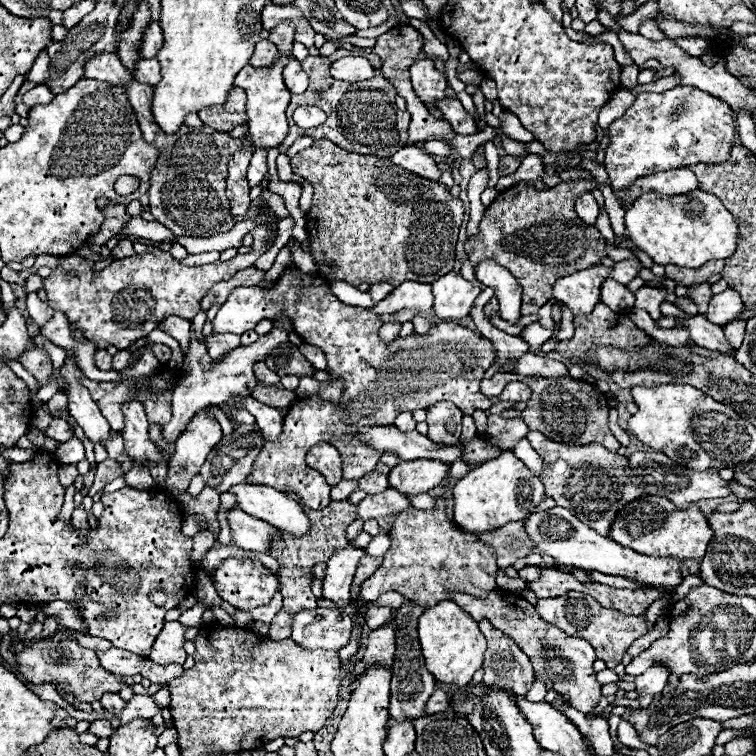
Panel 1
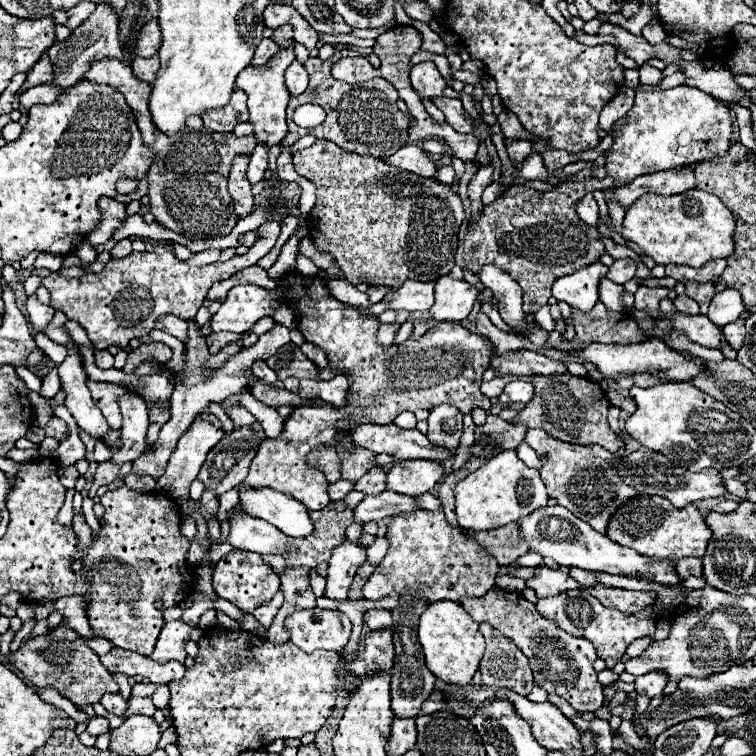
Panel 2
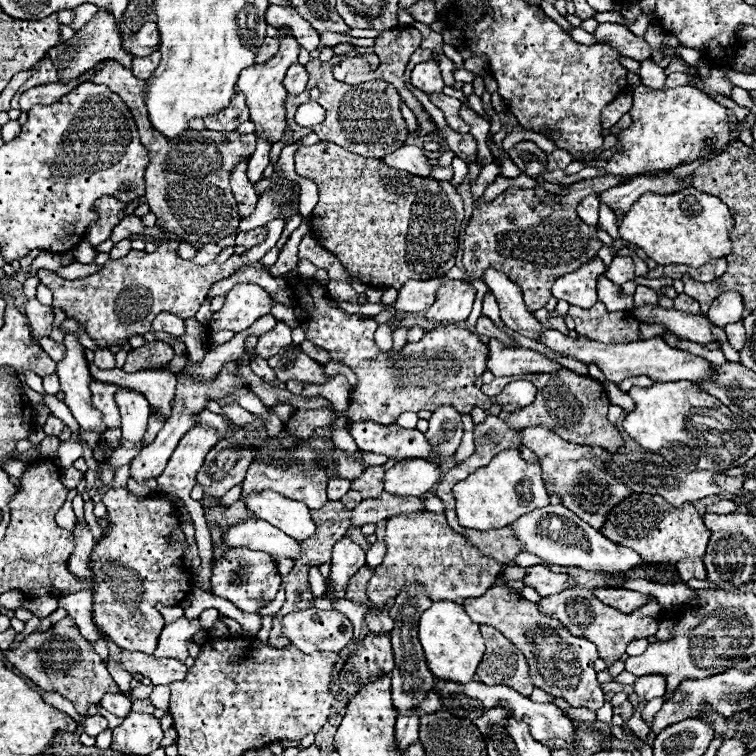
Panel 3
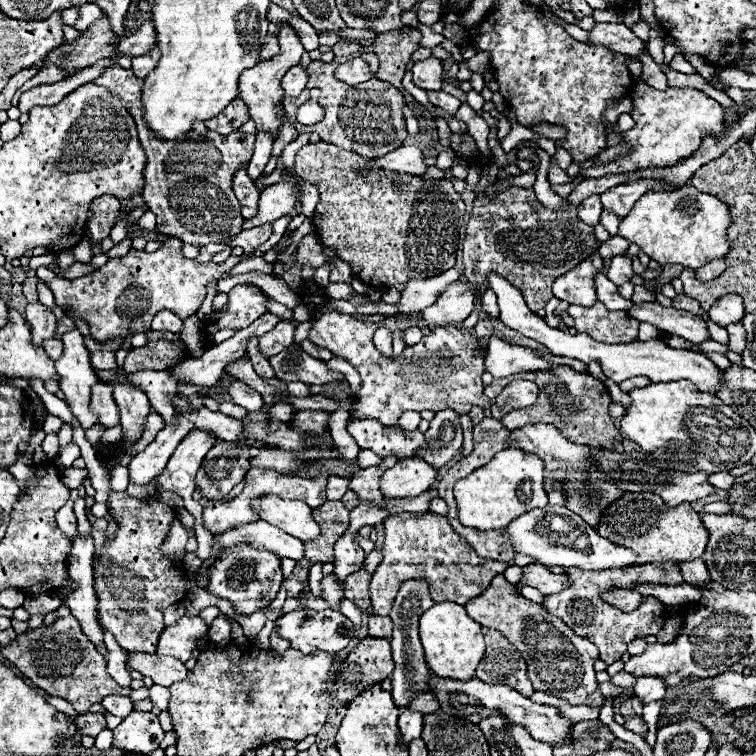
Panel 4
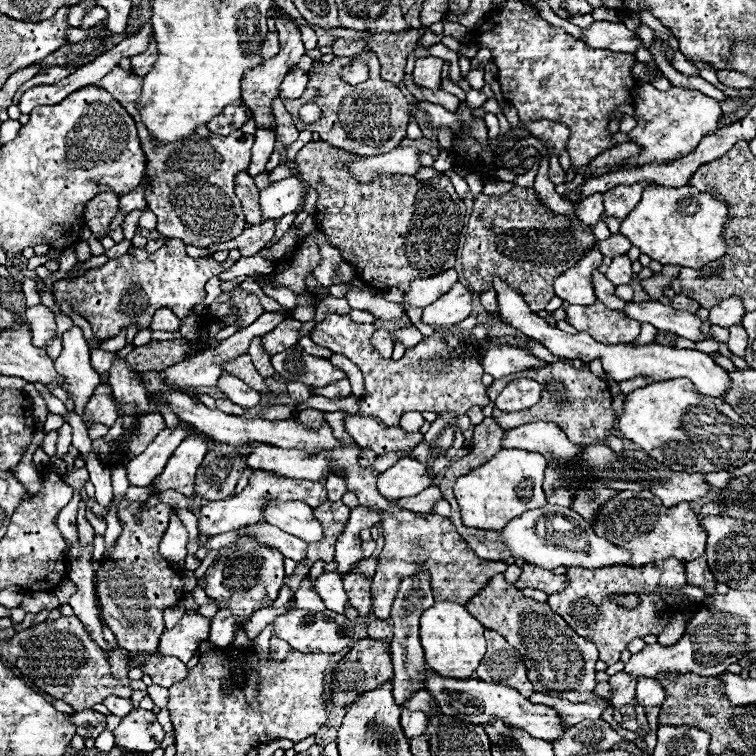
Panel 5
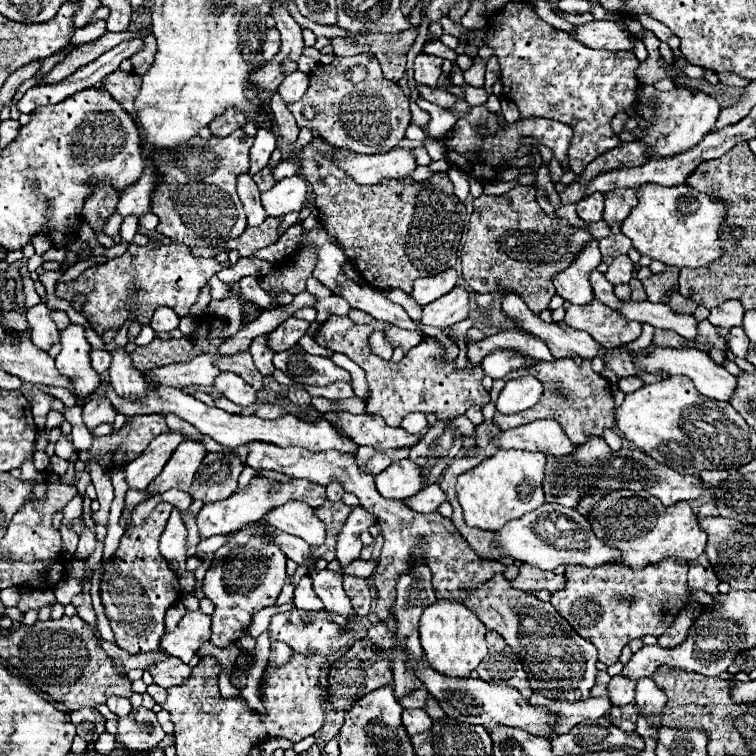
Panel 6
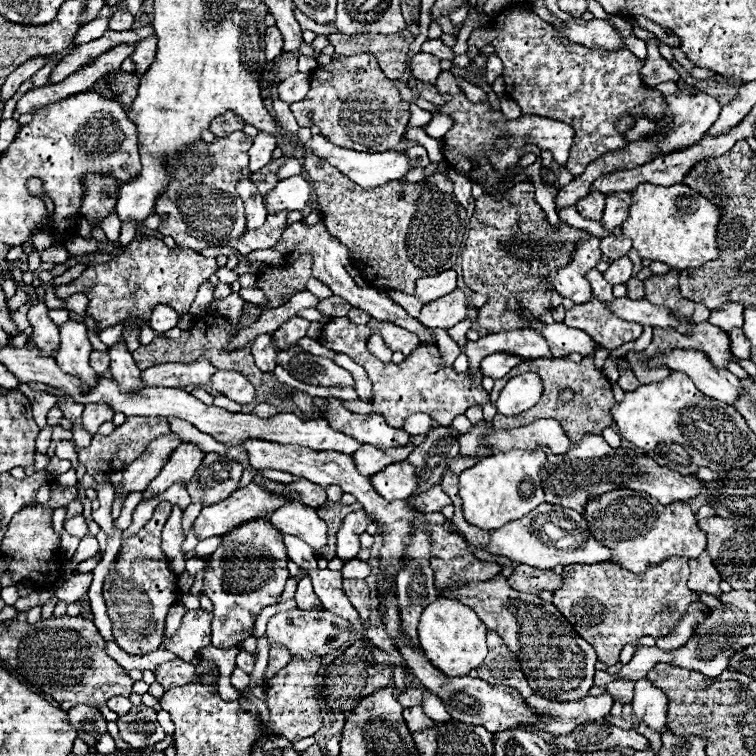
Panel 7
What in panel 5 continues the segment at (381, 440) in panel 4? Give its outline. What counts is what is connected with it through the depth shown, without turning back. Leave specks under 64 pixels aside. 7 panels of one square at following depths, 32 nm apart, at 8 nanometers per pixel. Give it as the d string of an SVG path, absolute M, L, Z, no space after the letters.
M348 414L344 422L346 432L354 438L360 448L372 448L380 456L388 452L410 454L424 440L420 432L404 432L398 426L386 426L376 418Z

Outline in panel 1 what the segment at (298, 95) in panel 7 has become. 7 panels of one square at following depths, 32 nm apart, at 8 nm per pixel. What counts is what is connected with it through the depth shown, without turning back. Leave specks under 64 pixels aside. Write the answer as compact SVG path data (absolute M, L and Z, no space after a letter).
M290 58L288 64L284 66L284 82L292 94L300 94L308 88L308 76L300 68L300 62L296 58Z

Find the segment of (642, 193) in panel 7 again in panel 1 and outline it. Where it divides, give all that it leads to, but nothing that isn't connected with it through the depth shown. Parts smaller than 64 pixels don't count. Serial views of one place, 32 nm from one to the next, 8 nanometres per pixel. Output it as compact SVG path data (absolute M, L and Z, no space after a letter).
M702 190L680 196L648 192L634 200L626 210L626 232L632 242L644 250L654 264L674 264L682 268L700 268L708 260L728 258L738 244L738 224L722 202Z

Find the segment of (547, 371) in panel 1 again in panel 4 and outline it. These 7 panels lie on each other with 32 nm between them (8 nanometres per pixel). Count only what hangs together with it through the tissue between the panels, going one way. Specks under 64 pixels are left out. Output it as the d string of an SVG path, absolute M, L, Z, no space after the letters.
M492 336L488 342L486 352L486 372L494 378L504 378L520 372L538 372L538 370L552 370L556 364L544 360L530 348L512 346L502 342L500 338Z

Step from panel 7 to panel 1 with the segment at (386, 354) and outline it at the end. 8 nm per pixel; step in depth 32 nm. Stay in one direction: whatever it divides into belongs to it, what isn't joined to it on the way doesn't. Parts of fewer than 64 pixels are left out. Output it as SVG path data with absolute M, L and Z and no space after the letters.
M384 322L380 328L380 338L384 342L390 342L392 338L396 338L400 334L400 328L402 328L400 322Z

